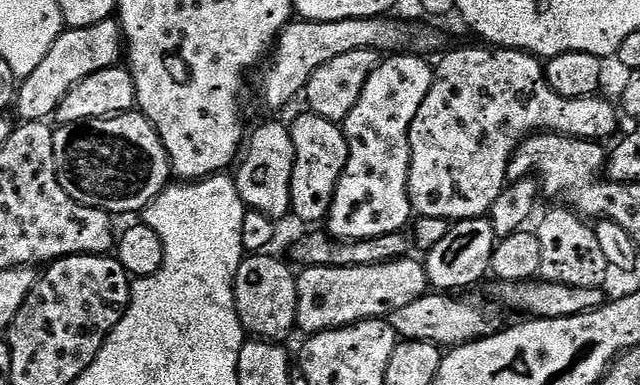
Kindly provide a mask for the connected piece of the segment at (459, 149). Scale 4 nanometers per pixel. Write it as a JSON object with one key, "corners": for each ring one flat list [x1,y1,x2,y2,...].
{"corners":[[487,45,448,50,434,68,435,84,429,89,411,126,411,168,407,192,412,212,419,217,448,221,486,216,508,186,507,170,520,143,536,133,567,135,570,139,607,141,619,127,620,112,604,97,561,97,547,80,544,64,525,51,492,49]]}

